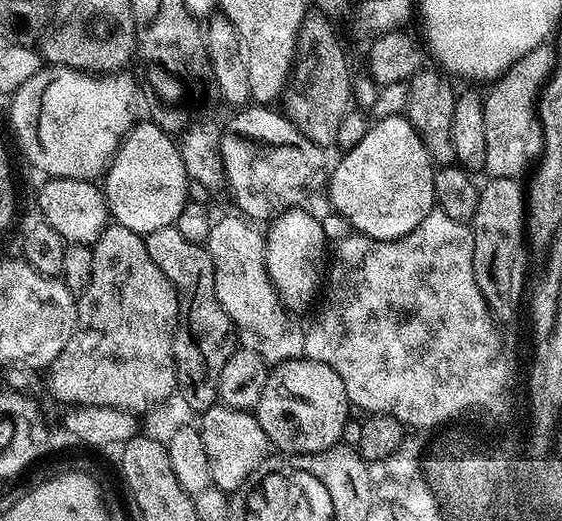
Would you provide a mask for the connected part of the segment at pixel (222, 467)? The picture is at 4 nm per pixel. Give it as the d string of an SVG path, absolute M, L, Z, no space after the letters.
M216 402L208 412L202 413L200 420L197 427L205 442L205 454L209 454L211 483L223 492L234 494L269 455L265 430L261 430L254 411L242 412L222 402Z

